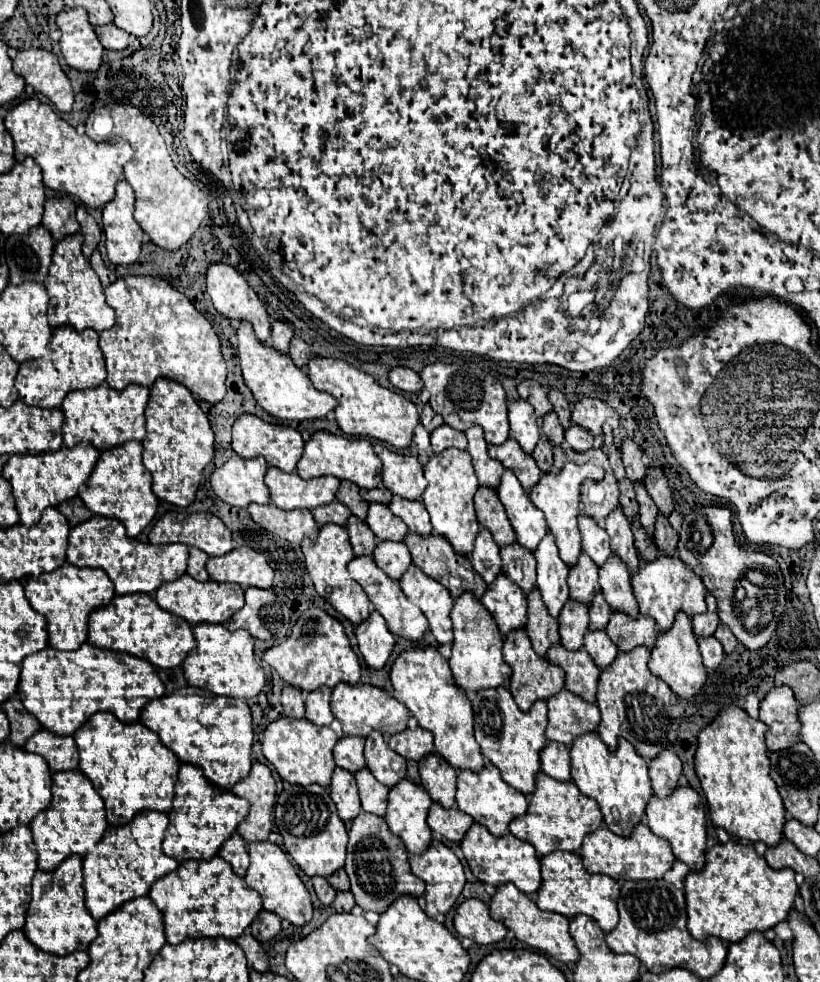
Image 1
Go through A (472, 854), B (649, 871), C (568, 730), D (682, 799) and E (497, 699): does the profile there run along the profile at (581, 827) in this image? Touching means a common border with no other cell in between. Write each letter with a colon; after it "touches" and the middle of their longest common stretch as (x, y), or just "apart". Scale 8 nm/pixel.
A: touches (525, 841)
B: touches (585, 836)
C: apart
D: apart
E: touches (534, 782)

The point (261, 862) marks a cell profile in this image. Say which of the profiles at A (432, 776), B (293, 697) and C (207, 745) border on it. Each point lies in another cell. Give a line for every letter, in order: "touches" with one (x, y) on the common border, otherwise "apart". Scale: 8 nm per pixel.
A: apart
B: apart
C: apart

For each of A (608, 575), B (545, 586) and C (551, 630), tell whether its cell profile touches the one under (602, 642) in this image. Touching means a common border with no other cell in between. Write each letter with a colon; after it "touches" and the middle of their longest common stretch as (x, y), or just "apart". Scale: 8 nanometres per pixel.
A: apart
B: apart
C: apart

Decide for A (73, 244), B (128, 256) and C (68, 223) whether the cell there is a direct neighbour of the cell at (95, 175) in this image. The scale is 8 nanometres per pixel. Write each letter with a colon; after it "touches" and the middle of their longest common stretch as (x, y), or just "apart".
A: apart
B: touches (114, 193)
C: touches (68, 195)

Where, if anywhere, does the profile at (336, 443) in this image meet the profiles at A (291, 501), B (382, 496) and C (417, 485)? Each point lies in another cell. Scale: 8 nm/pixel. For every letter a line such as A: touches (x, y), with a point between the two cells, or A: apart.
A: touches (317, 476)
B: touches (371, 488)
C: touches (381, 468)

